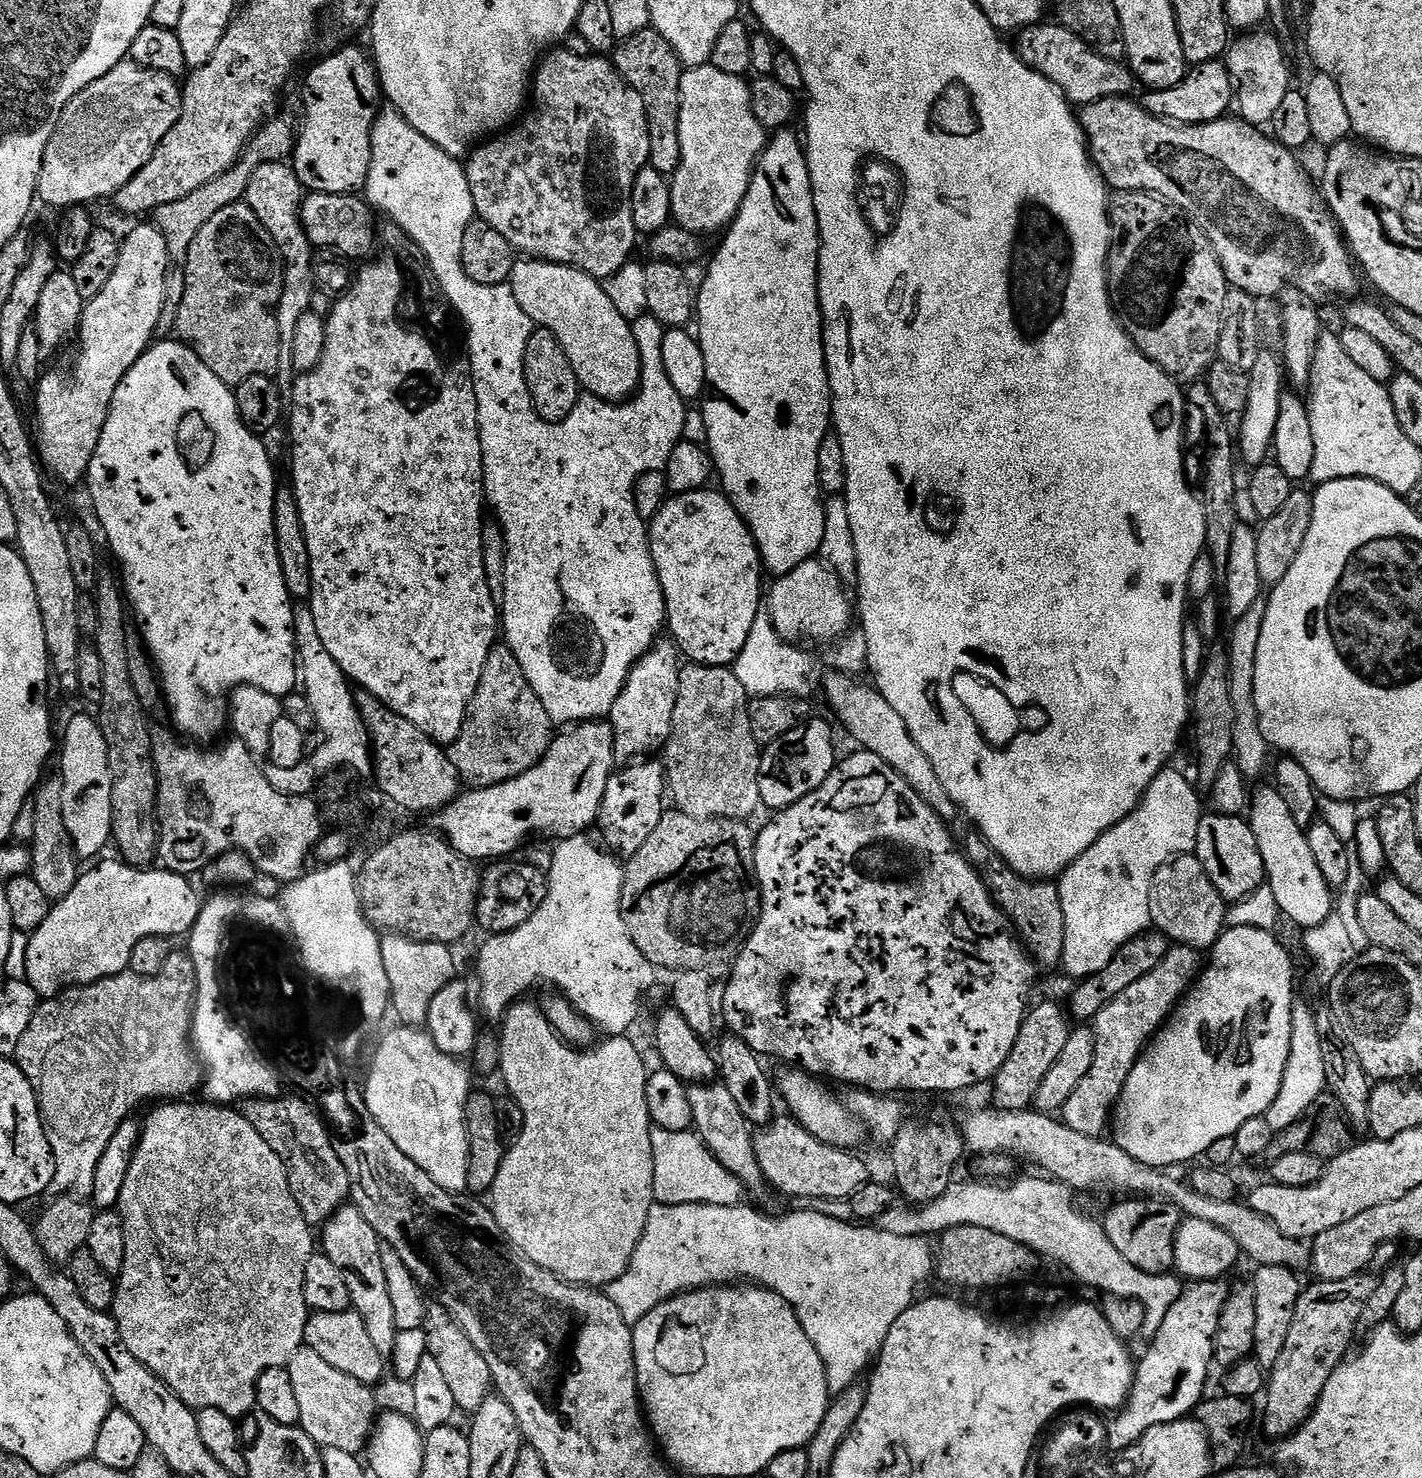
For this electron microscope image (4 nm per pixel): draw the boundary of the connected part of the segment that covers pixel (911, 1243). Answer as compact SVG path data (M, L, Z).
M653 1203L650 1218L646 1218L646 1230L642 1230L642 1238L630 1258L630 1266L622 1274L622 1278L607 1285L606 1295L610 1298L610 1302L614 1302L614 1306L618 1306L622 1318L626 1318L628 1324L635 1326L638 1321L646 1318L646 1314L650 1314L662 1302L675 1296L681 1296L683 1292L692 1292L695 1288L732 1286L737 1282L747 1282L752 1286L768 1288L771 1292L776 1292L782 1298L786 1298L786 1302L790 1302L794 1314L798 1314L798 1322L802 1322L802 1330L806 1330L806 1338L810 1338L810 1342L814 1342L814 1350L818 1350L818 1358L822 1358L822 1362L826 1366L826 1382L829 1393L837 1394L846 1390L848 1386L857 1383L863 1377L860 1375L864 1371L865 1375L873 1367L874 1361L880 1355L880 1348L886 1342L886 1334L890 1334L890 1330L894 1326L894 1322L898 1322L901 1312L906 1311L914 1303L914 1297L917 1295L915 1292L919 1290L920 1283L928 1275L930 1277L933 1275L933 1245L923 1236L902 1238L899 1234L882 1234L882 1230L878 1230L874 1226L861 1226L856 1222L838 1222L838 1218L826 1218L826 1214L818 1214L811 1210L792 1212L789 1216L763 1216L762 1213L755 1212L754 1209L748 1207L744 1204L738 1206L710 1206L709 1204L670 1206L669 1204Z

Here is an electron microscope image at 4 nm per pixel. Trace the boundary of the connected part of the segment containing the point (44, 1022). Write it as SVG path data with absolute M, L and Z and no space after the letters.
M174 950L170 954L170 958L166 958L166 966L162 966L162 970L157 976L139 976L133 972L124 971L118 973L117 976L106 977L104 980L95 981L92 984L69 988L61 992L59 996L45 999L40 1003L34 1014L34 1019L30 1022L30 1027L26 1029L26 1035L22 1037L22 1042L18 1042L18 1050L14 1059L22 1070L22 1074L26 1074L40 1107L40 1120L44 1124L44 1133L50 1142L50 1150L56 1163L51 1186L53 1193L75 1194L80 1198L91 1197L92 1187L94 1186L94 1170L98 1170L98 1158L102 1158L102 1150L106 1150L106 1145L110 1142L110 1138L114 1138L118 1126L122 1126L122 1122L133 1115L132 1111L139 1104L146 1103L147 1100L160 1102L165 1098L191 1097L188 1095L195 1088L197 1091L201 1087L202 1068L194 1055L190 1039L195 1002L196 971L194 970L194 962L188 957L187 951Z

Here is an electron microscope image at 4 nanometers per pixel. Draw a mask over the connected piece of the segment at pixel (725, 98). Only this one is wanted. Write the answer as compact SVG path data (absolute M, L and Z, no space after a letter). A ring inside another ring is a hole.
M711 62L701 68L687 69L680 77L680 113L678 114L678 142L680 165L670 178L672 185L672 220L688 232L705 234L727 229L736 219L746 198L752 171L766 147L766 129L754 118L750 106L749 81L742 76L722 74Z

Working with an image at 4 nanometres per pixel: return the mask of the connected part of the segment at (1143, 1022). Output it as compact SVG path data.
M1169 947L1166 958L1162 958L1162 962L1158 962L1158 966L1154 966L1154 970L1150 970L1150 974L1146 974L1146 978L1138 978L1138 982L1134 982L1134 986L1122 990L1122 994L1118 994L1118 998L1114 998L1114 1002L1107 1004L1095 1016L1094 1062L1090 1062L1090 1070L1086 1070L1086 1078L1082 1078L1082 1082L1078 1082L1078 1086L1074 1086L1070 1098L1062 1109L1062 1123L1070 1126L1070 1130L1078 1130L1078 1134L1087 1136L1103 1137L1105 1135L1106 1129L1113 1119L1116 1103L1120 1100L1122 1090L1126 1086L1126 1078L1130 1078L1130 1070L1134 1070L1136 1060L1144 1051L1148 1041L1156 1035L1161 1024L1172 1015L1172 1009L1184 999L1188 989L1199 977L1202 971L1200 956L1201 953L1194 948Z

